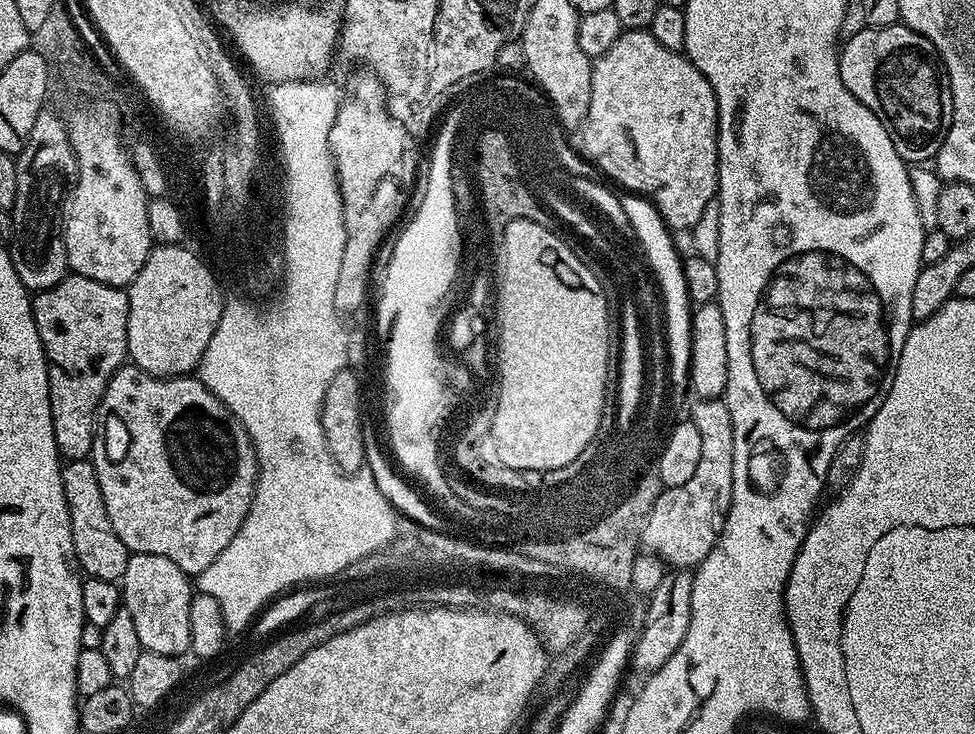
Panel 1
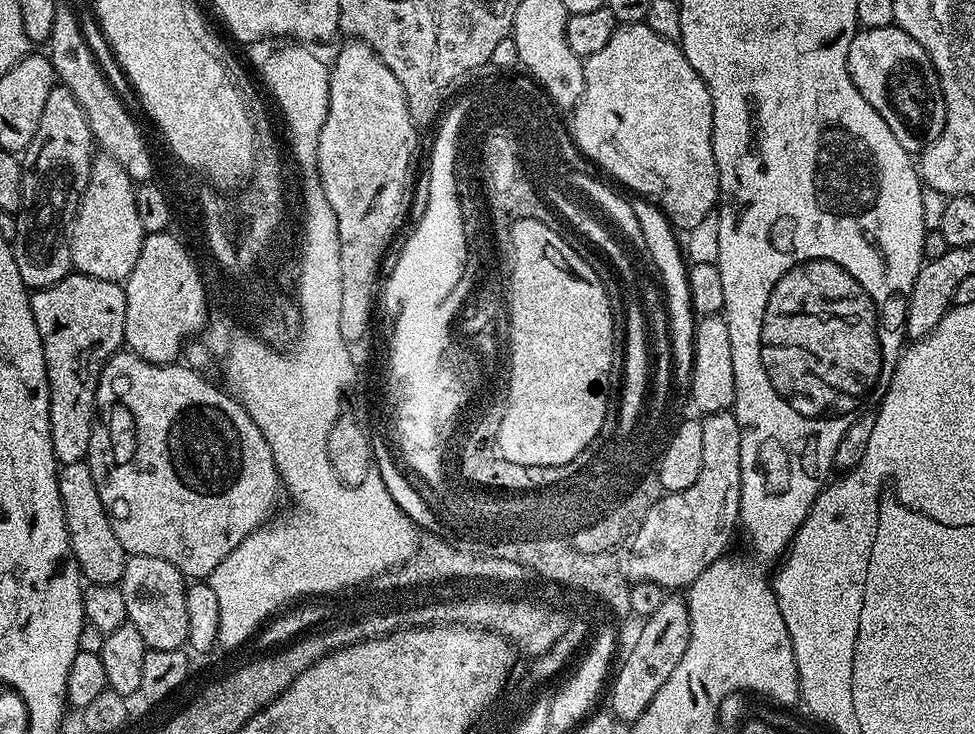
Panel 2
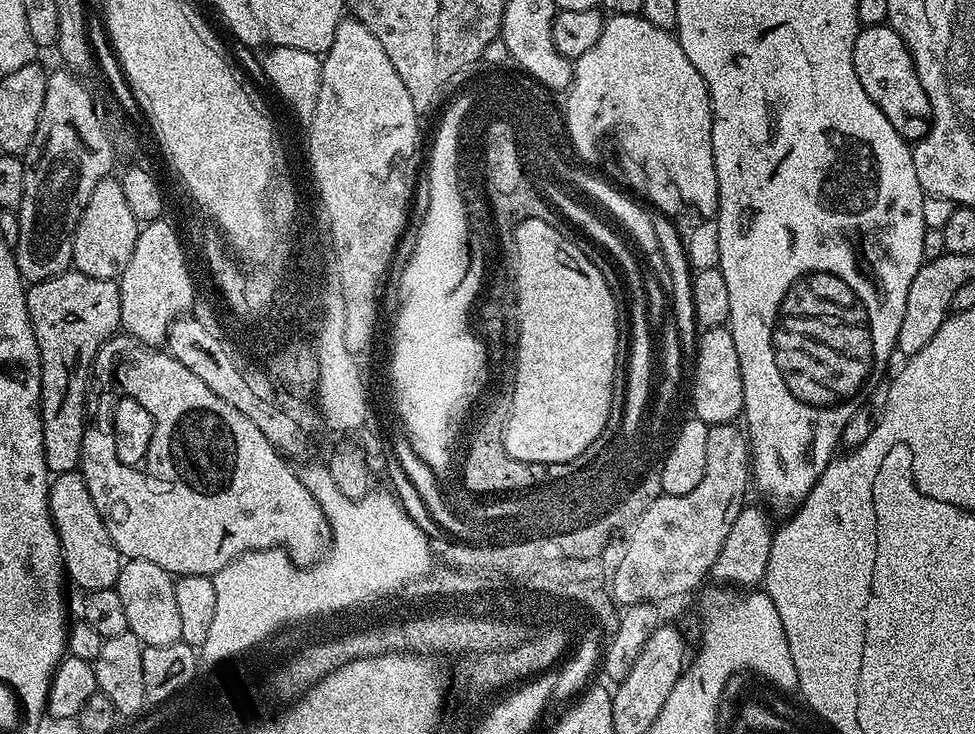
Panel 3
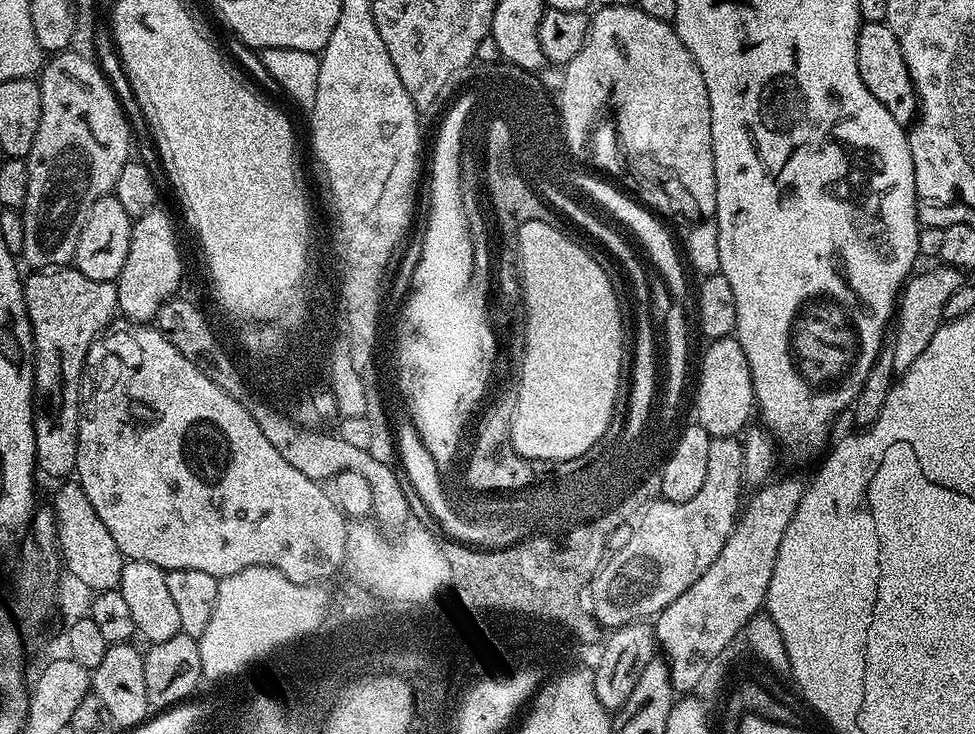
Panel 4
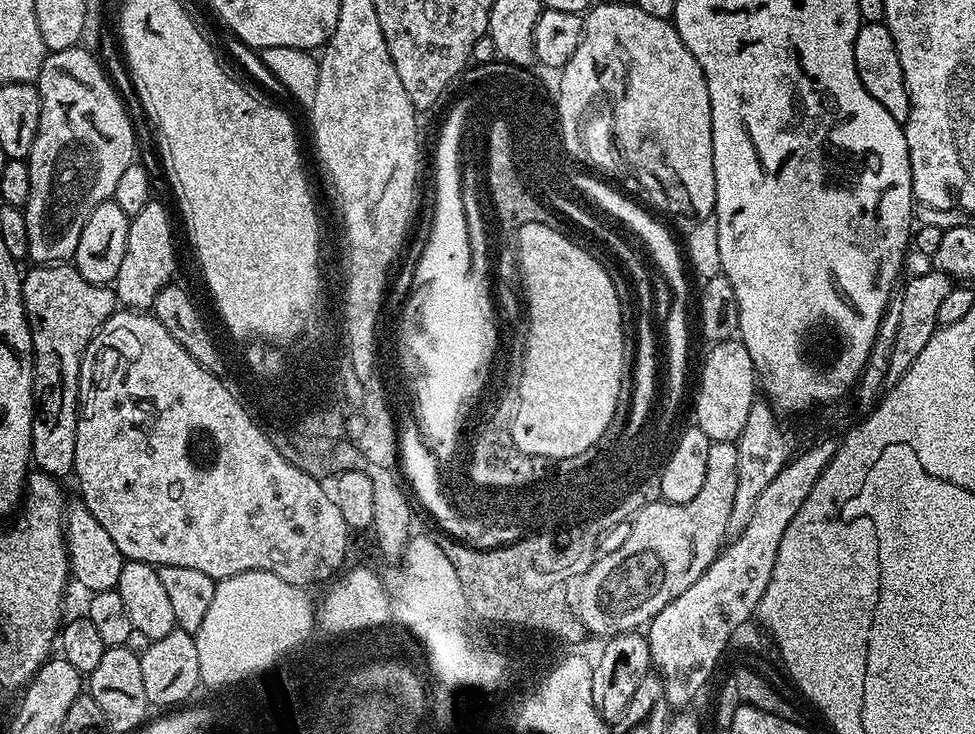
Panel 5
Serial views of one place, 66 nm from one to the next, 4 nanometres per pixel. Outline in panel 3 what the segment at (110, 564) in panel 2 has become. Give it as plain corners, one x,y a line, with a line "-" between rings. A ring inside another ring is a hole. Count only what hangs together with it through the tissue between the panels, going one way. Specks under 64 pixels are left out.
80,471
58,472
51,477
48,513
52,515
52,524
58,534
67,579
84,588
85,593
115,588
122,557
102,522
102,514
98,514
98,506
94,506
94,498
90,498
90,490
86,490
84,475

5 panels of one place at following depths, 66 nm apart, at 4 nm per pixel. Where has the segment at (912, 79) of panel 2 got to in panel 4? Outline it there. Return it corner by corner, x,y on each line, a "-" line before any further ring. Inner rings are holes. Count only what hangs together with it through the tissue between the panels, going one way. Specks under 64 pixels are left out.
861,23
858,42
856,43
856,61
862,74
862,82
886,110
894,118
894,122
905,126
911,125
918,116
918,97
916,88
908,73
906,62
902,58
902,50
898,38
890,31
887,23

